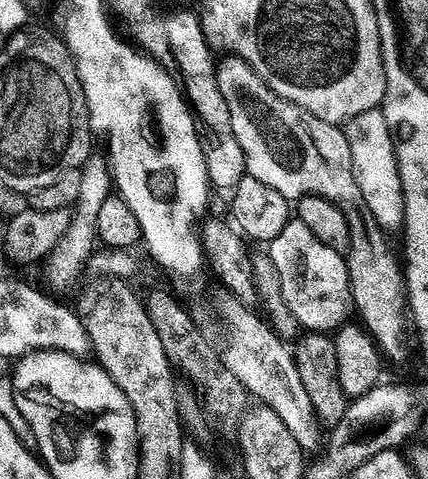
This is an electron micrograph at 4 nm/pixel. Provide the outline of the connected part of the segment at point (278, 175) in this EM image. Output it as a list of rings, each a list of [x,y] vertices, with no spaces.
[[[224,55],[224,60],[218,61],[215,70],[215,81],[217,82],[217,90],[221,90],[221,98],[225,98],[225,106],[229,112],[229,126],[233,126],[233,134],[237,138],[237,146],[241,146],[241,154],[245,154],[245,166],[247,167],[246,175],[257,178],[257,182],[265,182],[265,186],[273,186],[273,190],[277,190],[277,194],[281,194],[288,202],[294,202],[301,196],[320,196],[329,202],[333,202],[333,206],[337,206],[337,210],[341,210],[341,214],[345,214],[345,222],[349,222],[349,250],[345,254],[347,262],[347,273],[349,274],[349,286],[351,287],[351,303],[354,311],[359,312],[358,319],[361,321],[367,333],[373,337],[379,346],[380,352],[388,361],[391,360],[395,364],[403,364],[407,360],[407,355],[411,352],[411,332],[412,325],[409,323],[409,305],[407,303],[407,282],[405,279],[404,269],[401,267],[401,260],[391,253],[391,248],[387,245],[384,229],[379,227],[379,223],[373,218],[373,214],[369,214],[369,206],[365,206],[365,198],[361,198],[361,189],[357,187],[357,178],[353,174],[353,154],[349,154],[349,142],[347,141],[346,131],[340,125],[330,124],[321,118],[317,118],[309,110],[305,110],[301,106],[297,106],[293,102],[289,102],[285,98],[281,98],[273,91],[270,86],[255,71],[245,63],[240,56]]]

